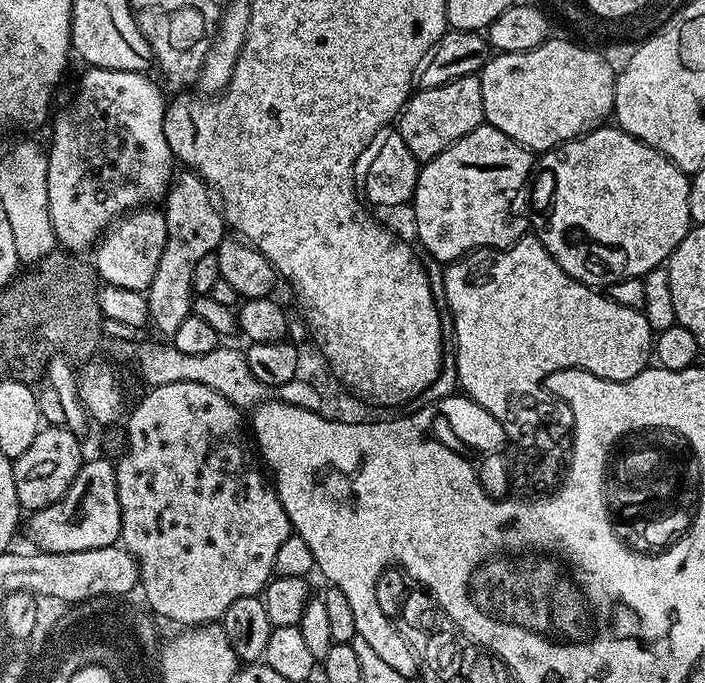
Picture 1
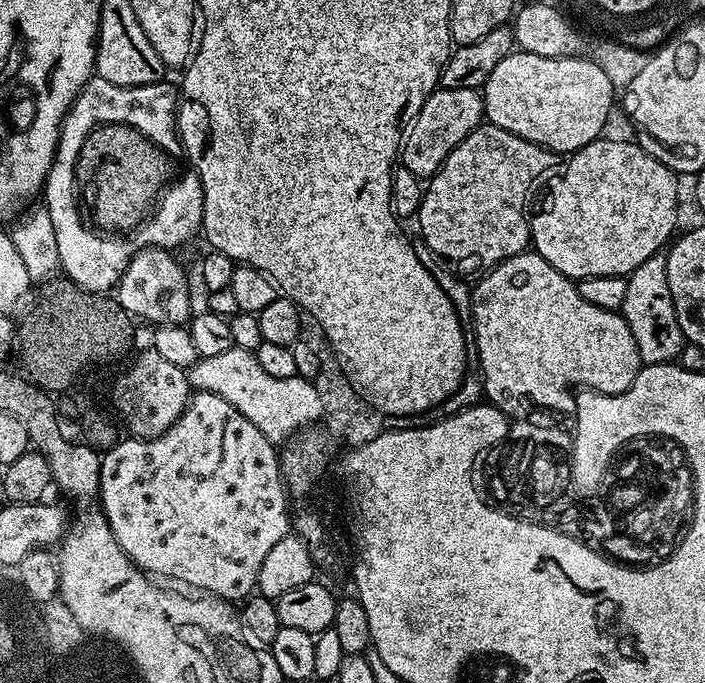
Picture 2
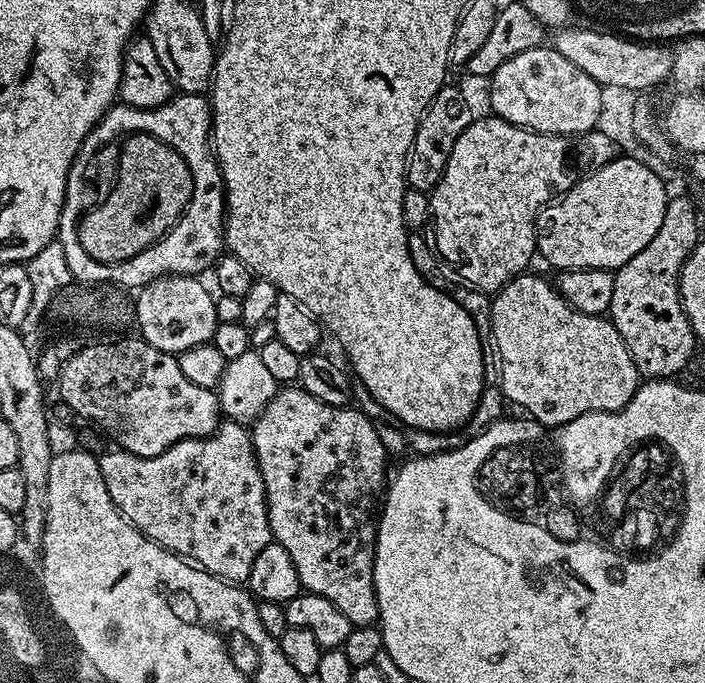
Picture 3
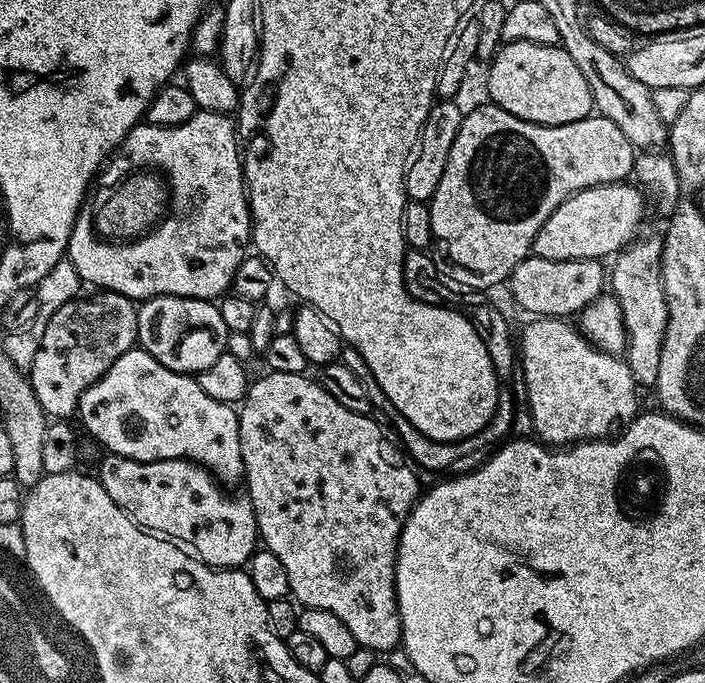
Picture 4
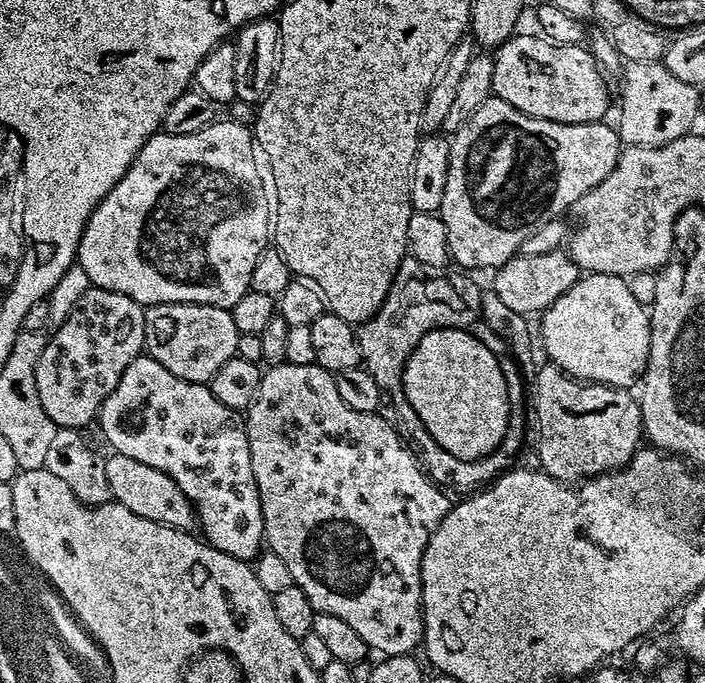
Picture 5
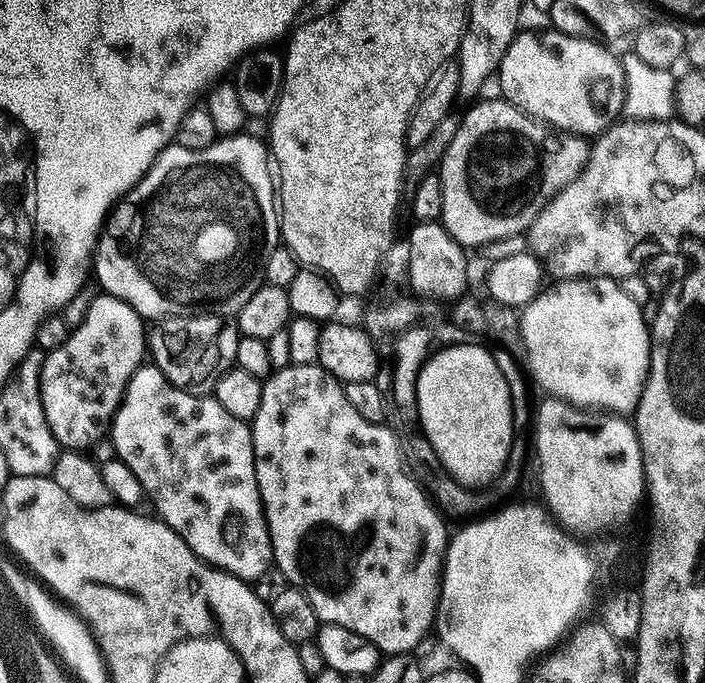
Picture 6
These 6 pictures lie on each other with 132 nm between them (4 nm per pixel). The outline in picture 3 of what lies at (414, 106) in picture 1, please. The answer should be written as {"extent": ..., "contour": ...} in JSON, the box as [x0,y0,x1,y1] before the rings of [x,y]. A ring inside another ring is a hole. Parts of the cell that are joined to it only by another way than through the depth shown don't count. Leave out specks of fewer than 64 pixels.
{"extent":[406,86,473,193],"contour":[[[445,86],[438,90],[416,127],[416,137],[406,165],[407,187],[431,193],[446,170],[446,162],[450,158],[450,150],[454,150],[454,142],[458,142],[458,138],[471,126],[473,119],[460,87]]]}

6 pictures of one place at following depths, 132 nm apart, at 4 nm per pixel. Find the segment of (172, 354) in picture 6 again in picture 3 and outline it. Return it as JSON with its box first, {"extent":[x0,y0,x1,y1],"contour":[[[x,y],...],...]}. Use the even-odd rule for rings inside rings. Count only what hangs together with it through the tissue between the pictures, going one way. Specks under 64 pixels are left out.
{"extent":[136,276,216,354],"contour":[[[159,276],[149,284],[139,289],[136,301],[136,323],[140,328],[139,335],[150,346],[154,346],[163,352],[179,354],[190,350],[194,346],[202,346],[209,343],[216,329],[215,304],[213,294],[208,293],[206,285],[196,276]]]}

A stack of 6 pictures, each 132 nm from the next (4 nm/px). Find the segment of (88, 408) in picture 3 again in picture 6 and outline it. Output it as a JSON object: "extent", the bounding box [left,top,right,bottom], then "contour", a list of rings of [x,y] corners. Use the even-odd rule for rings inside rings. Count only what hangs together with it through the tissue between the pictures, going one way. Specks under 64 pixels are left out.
{"extent":[110,366,273,582],"contour":[[[140,366],[131,373],[132,377],[127,377],[126,387],[124,390],[124,399],[120,402],[120,407],[116,409],[115,416],[112,417],[112,426],[110,429],[110,441],[116,447],[115,455],[130,470],[134,470],[134,478],[144,487],[147,499],[154,509],[155,515],[164,523],[168,524],[175,532],[183,538],[186,546],[194,550],[194,554],[199,560],[205,560],[213,568],[219,568],[221,572],[229,572],[230,575],[236,576],[239,580],[245,582],[257,582],[268,572],[268,567],[273,567],[272,543],[268,533],[268,524],[264,520],[264,507],[260,505],[260,491],[256,481],[256,471],[254,470],[254,446],[252,445],[252,430],[249,421],[242,418],[234,418],[219,404],[215,395],[195,396],[178,386],[174,386],[164,377],[162,370],[155,366]]]}

